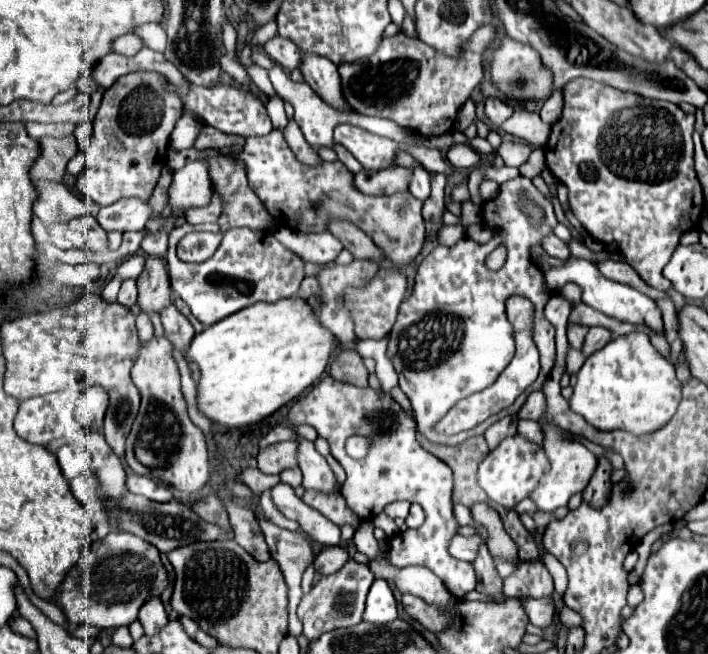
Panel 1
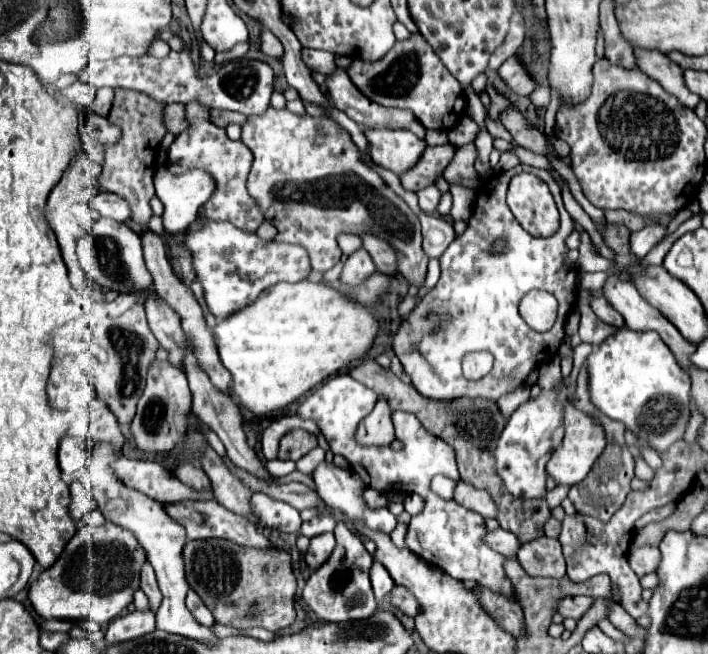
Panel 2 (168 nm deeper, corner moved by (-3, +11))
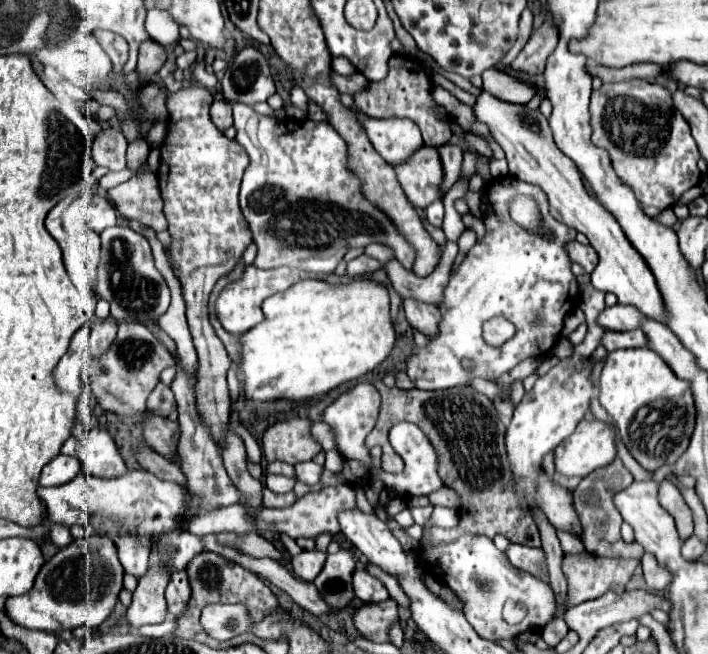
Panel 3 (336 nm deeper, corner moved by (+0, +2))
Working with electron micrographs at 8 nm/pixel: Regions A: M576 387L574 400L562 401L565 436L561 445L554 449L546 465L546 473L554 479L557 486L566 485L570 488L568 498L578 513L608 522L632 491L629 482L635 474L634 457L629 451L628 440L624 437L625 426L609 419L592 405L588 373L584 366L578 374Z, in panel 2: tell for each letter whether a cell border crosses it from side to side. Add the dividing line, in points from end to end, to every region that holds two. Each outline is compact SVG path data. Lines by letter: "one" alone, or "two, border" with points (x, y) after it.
A: two, border (572, 401), (576, 408), (589, 414), (603, 428), (605, 446), (588, 473), (570, 488)

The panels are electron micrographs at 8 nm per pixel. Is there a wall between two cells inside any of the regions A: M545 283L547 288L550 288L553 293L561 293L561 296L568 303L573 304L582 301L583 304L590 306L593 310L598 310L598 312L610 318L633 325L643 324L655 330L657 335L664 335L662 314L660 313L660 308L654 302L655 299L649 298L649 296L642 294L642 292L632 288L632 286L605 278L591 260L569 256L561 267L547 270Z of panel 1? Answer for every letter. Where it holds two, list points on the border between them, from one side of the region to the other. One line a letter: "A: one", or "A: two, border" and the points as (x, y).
A: two, border (561, 292), (560, 289), (567, 282), (574, 282), (581, 290), (581, 300)

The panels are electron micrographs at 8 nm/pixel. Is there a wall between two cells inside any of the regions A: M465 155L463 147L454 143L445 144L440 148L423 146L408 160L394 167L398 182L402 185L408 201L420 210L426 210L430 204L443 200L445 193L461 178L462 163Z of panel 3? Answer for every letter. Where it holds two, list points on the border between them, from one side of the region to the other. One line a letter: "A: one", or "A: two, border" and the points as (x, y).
A: two, border (437, 148), (443, 174), (440, 190), (444, 193)

